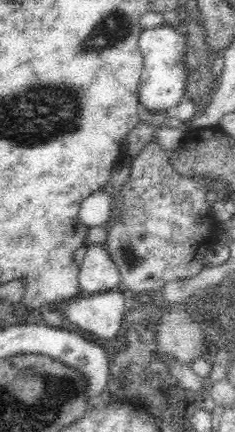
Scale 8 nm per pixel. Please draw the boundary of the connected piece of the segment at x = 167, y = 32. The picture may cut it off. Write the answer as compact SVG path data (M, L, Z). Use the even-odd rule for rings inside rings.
M161 24L152 29L143 29L138 46L142 52L143 68L138 82L138 104L147 113L173 112L186 91L186 65L184 62L184 42L186 35L170 25Z

